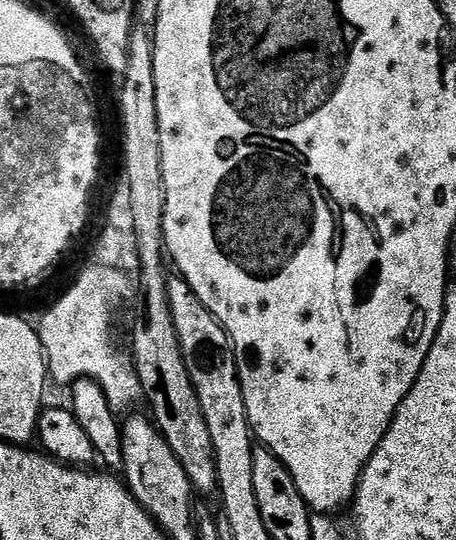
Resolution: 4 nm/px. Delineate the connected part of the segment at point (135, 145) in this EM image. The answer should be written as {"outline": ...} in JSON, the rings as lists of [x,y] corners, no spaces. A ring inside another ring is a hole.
{"outline":[[[134,24],[129,36],[129,54],[127,67],[123,74],[125,82],[121,85],[121,153],[125,156],[125,177],[123,183],[131,187],[131,211],[135,222],[135,243],[139,247],[139,263],[141,268],[135,274],[135,295],[137,291],[137,318],[133,321],[133,351],[131,358],[136,365],[141,380],[141,392],[144,400],[149,400],[148,412],[157,429],[165,437],[166,443],[175,451],[175,459],[183,463],[183,471],[187,471],[187,479],[198,494],[217,493],[217,468],[215,467],[215,451],[211,447],[211,435],[207,432],[207,419],[203,419],[203,411],[199,407],[199,395],[195,395],[195,387],[191,383],[191,375],[187,375],[187,367],[183,363],[183,355],[179,347],[179,337],[171,319],[171,309],[167,299],[167,283],[169,277],[165,273],[167,266],[167,250],[165,248],[165,184],[163,183],[163,155],[159,139],[159,111],[155,95],[155,55],[153,54],[153,34],[150,26]]]}

